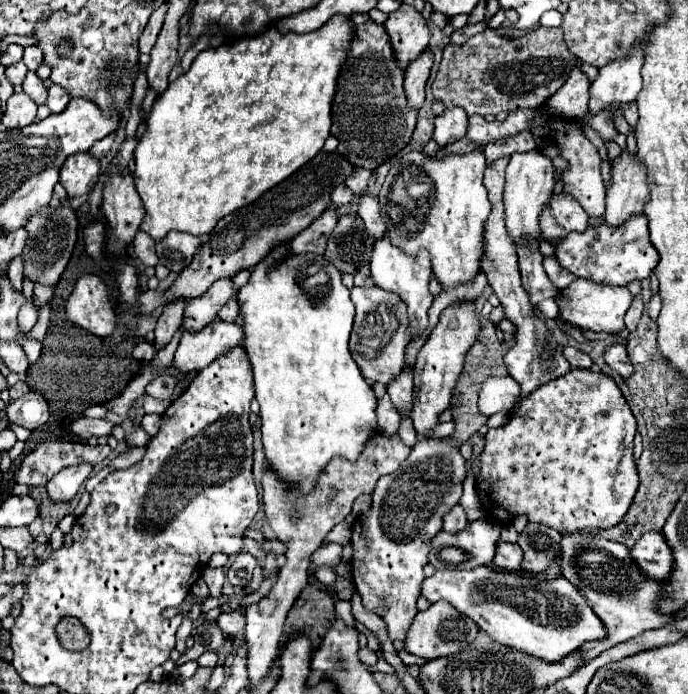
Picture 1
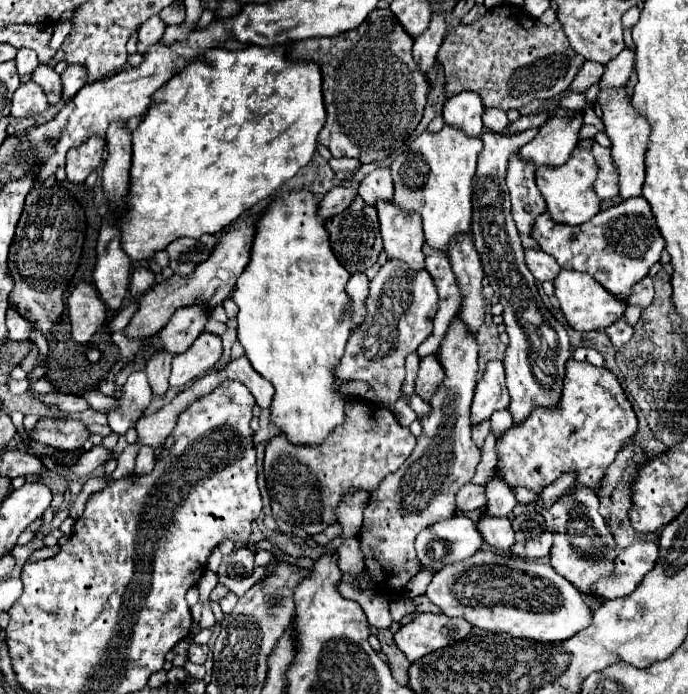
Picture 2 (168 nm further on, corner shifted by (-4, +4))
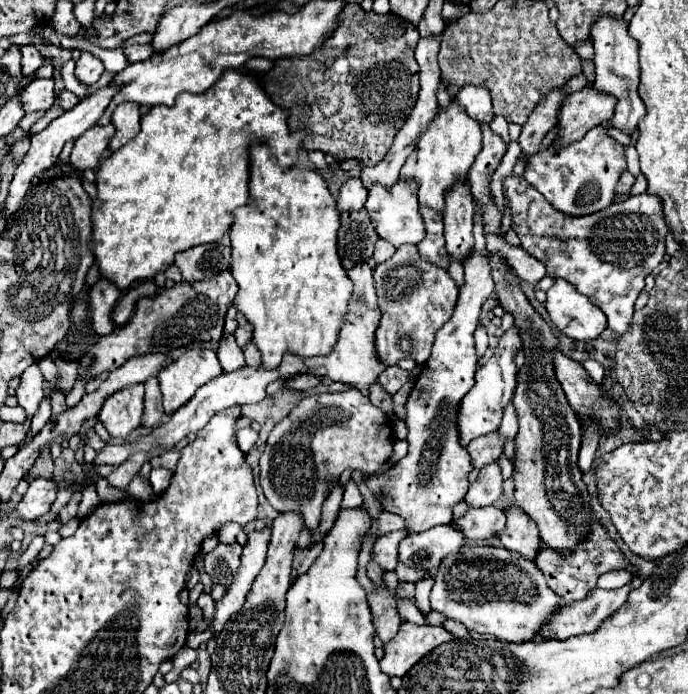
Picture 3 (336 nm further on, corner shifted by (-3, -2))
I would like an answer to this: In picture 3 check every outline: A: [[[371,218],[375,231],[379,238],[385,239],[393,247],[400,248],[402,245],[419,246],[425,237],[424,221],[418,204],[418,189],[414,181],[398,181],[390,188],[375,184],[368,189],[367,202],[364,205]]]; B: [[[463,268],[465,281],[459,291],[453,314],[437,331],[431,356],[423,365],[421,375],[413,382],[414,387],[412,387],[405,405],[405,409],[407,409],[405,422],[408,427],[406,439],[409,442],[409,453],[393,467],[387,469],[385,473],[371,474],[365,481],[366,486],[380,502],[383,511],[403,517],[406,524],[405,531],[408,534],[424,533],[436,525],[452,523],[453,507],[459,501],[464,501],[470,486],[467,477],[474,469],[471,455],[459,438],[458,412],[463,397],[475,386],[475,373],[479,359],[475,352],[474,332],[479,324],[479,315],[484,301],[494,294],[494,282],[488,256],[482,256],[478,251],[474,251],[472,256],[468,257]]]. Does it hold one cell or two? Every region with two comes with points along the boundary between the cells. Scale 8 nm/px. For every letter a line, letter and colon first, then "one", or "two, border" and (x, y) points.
A: one
B: one

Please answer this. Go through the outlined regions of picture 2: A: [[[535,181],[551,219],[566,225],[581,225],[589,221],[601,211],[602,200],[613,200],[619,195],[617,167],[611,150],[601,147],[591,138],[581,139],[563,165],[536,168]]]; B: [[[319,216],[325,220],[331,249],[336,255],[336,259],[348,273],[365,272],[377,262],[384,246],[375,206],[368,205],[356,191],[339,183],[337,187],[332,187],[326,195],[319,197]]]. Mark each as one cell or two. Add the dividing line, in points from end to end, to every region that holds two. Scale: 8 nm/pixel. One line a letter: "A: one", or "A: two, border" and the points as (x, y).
A: two, border (594, 141), (590, 148), (597, 167), (593, 188), (601, 200)
B: two, border (357, 195), (347, 207), (325, 220)

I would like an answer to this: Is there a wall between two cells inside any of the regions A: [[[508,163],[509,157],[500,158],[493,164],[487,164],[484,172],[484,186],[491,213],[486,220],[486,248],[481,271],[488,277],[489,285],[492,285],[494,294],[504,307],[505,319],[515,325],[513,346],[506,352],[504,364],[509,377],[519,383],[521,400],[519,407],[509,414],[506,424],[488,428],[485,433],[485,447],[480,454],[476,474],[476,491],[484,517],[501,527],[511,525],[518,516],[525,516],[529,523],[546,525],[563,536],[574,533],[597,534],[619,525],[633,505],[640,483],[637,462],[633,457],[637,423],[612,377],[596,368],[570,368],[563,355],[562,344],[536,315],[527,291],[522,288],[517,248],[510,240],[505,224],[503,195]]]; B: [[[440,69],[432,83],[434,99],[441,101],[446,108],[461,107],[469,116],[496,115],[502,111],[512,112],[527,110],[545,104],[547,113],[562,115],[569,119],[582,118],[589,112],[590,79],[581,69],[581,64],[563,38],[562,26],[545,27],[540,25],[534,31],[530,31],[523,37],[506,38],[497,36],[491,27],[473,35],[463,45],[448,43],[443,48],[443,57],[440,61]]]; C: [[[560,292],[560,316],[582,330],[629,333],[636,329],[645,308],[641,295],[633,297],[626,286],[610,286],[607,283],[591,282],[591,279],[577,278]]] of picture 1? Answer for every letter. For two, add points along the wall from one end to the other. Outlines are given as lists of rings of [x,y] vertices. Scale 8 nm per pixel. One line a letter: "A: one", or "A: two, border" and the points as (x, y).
A: two, border (571, 369), (562, 376), (541, 384), (521, 398)
B: two, border (579, 63), (572, 69), (561, 87), (546, 100), (545, 104)
C: two, border (634, 297), (623, 317), (626, 332)

